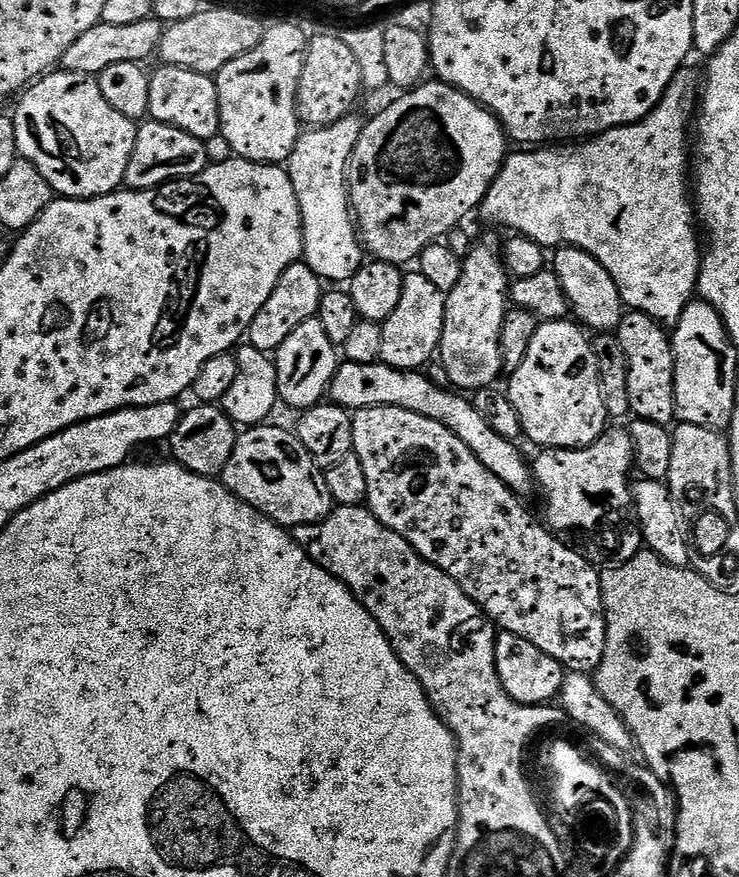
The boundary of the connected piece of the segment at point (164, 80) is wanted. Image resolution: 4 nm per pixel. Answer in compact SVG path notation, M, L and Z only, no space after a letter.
M160 66L157 69L150 76L148 116L163 124L178 126L199 140L206 141L220 134L220 107L215 79L178 66Z

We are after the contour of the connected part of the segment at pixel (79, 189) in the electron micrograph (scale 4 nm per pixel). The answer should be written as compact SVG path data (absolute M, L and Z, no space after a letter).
M52 70L35 81L19 100L20 105L12 116L16 151L23 159L38 166L42 178L50 182L57 197L91 200L93 196L105 196L117 191L123 185L126 166L134 150L137 125L130 118L118 114L118 110L106 102L95 75Z

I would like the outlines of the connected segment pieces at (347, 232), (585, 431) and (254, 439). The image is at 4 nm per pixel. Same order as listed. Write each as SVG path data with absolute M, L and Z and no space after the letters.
M356 114L344 116L325 128L309 127L301 131L286 161L286 171L294 186L294 194L298 194L300 212L304 216L302 260L324 282L350 282L366 262L366 249L348 198L348 163L360 137L361 127L362 120Z
M565 318L545 320L530 340L522 366L508 377L506 393L521 422L525 437L545 448L584 448L604 435L609 423L606 406L602 406L602 386L598 382L598 362L589 333L579 323Z
M265 422L239 433L234 454L230 454L230 462L224 467L222 482L242 502L291 530L300 524L316 524L331 514L334 505L324 473L325 469L310 458L310 450L302 446L295 431Z

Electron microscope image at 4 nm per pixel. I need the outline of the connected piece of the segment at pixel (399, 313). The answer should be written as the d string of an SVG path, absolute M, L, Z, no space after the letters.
M419 270L409 271L404 277L404 285L402 286L402 298L398 302L398 306L394 310L394 314L390 314L388 320L382 324L382 354L379 363L389 364L392 368L397 368L403 372L411 372L413 370L423 369L423 364L433 363L434 357L440 351L440 339L442 338L442 330L444 329L444 301L445 293L438 290L438 286L434 286Z

